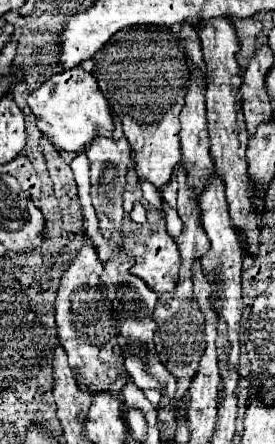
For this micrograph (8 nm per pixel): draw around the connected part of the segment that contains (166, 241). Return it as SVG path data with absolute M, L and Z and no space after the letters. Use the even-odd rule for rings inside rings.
M130 191L124 193L124 211L126 211L126 215L124 215L124 223L122 223L122 247L130 255L130 259L136 263L132 267L132 275L144 279L146 285L152 291L156 291L156 293L174 291L176 283L178 283L178 269L180 269L180 255L178 255L176 241L166 233L166 219L164 219L164 215L156 207L152 207L146 199L138 197L138 201L148 211L148 221L144 225L138 225L138 223L134 223L130 219L130 211L134 207L134 191L132 193Z

